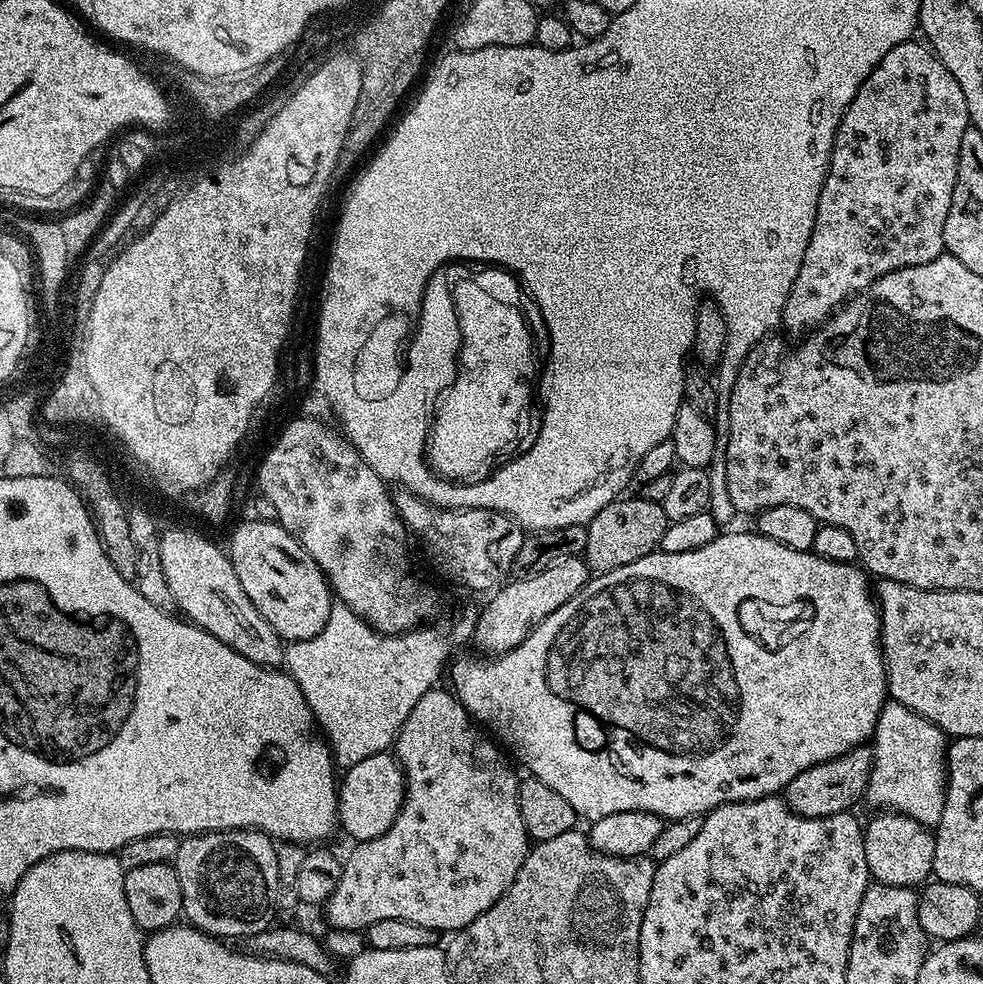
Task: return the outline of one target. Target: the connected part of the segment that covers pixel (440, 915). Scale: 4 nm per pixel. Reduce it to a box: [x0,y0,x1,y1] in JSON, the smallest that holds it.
[326,686,530,934]

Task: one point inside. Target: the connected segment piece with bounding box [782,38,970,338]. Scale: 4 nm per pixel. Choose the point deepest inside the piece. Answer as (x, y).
(890, 181)

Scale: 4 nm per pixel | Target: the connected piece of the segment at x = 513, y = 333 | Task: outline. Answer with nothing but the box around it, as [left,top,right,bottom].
[426,266,536,484]

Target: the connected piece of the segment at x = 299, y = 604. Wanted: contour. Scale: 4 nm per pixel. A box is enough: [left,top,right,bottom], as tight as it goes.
[226,518,334,642]

